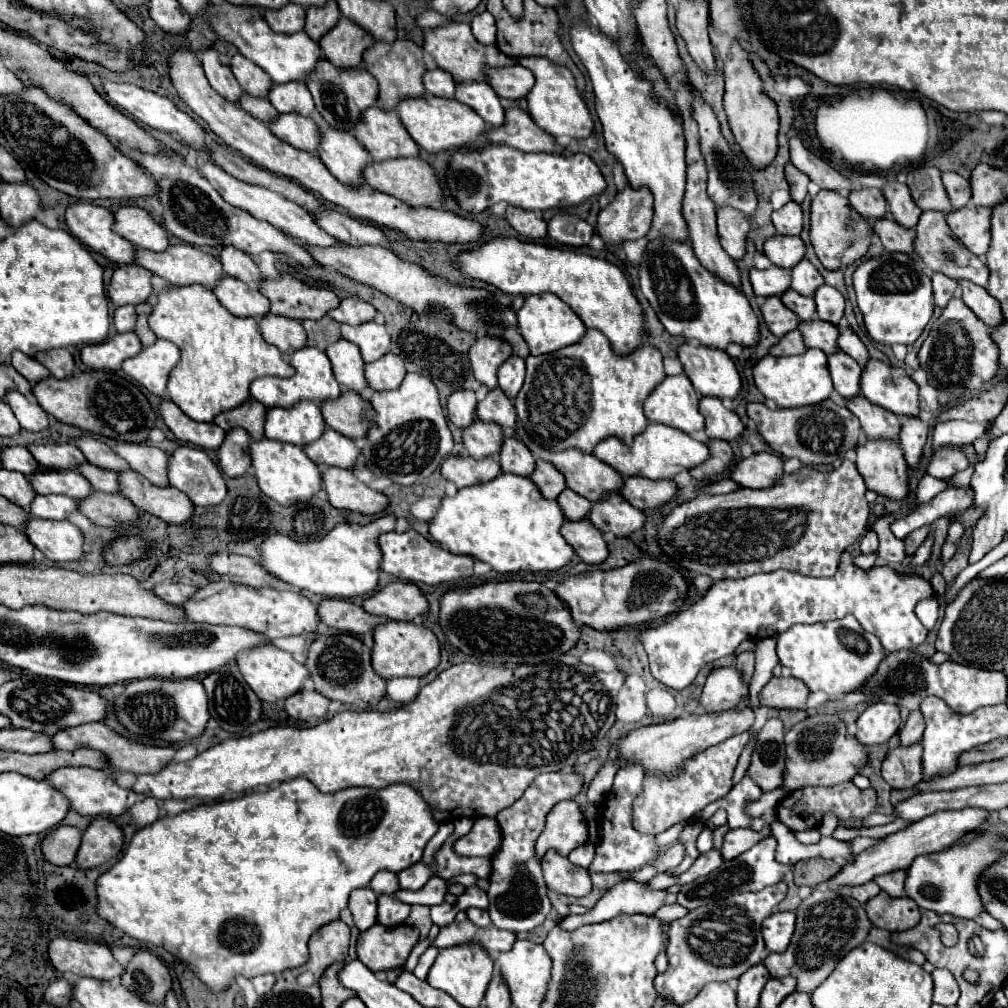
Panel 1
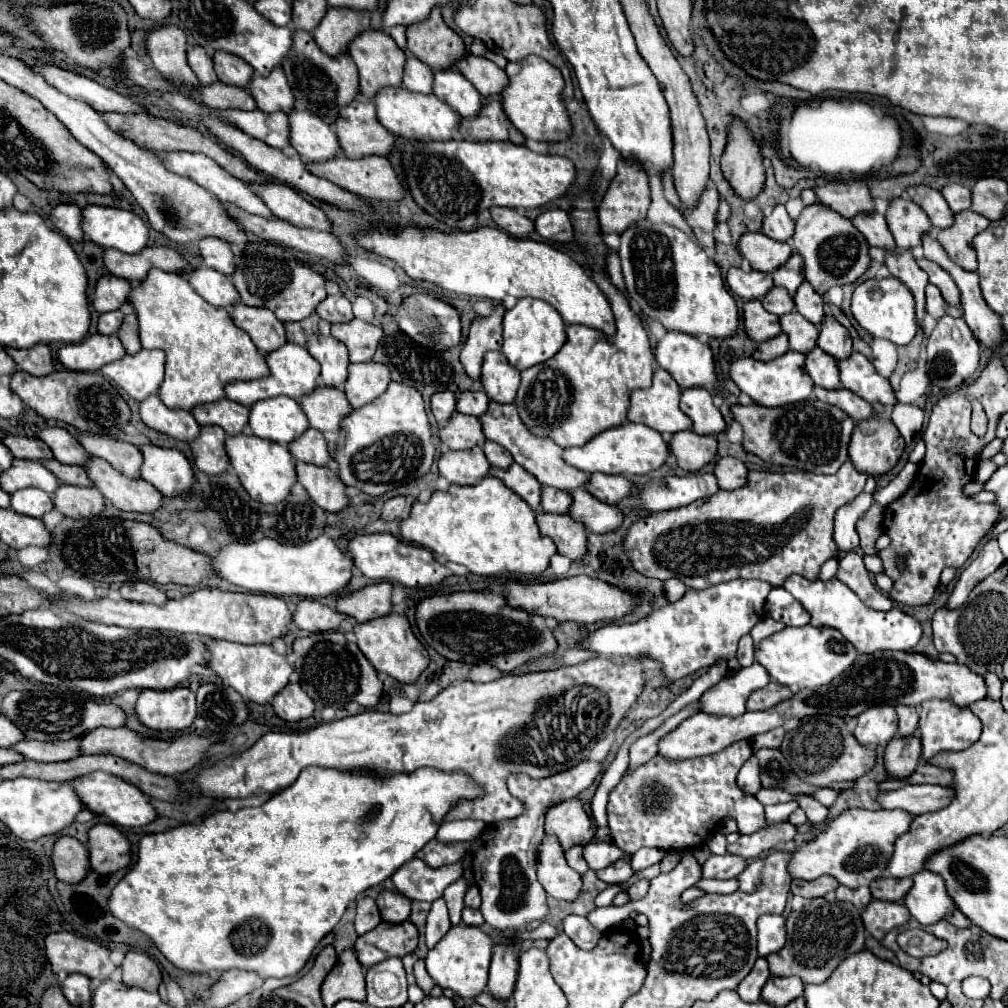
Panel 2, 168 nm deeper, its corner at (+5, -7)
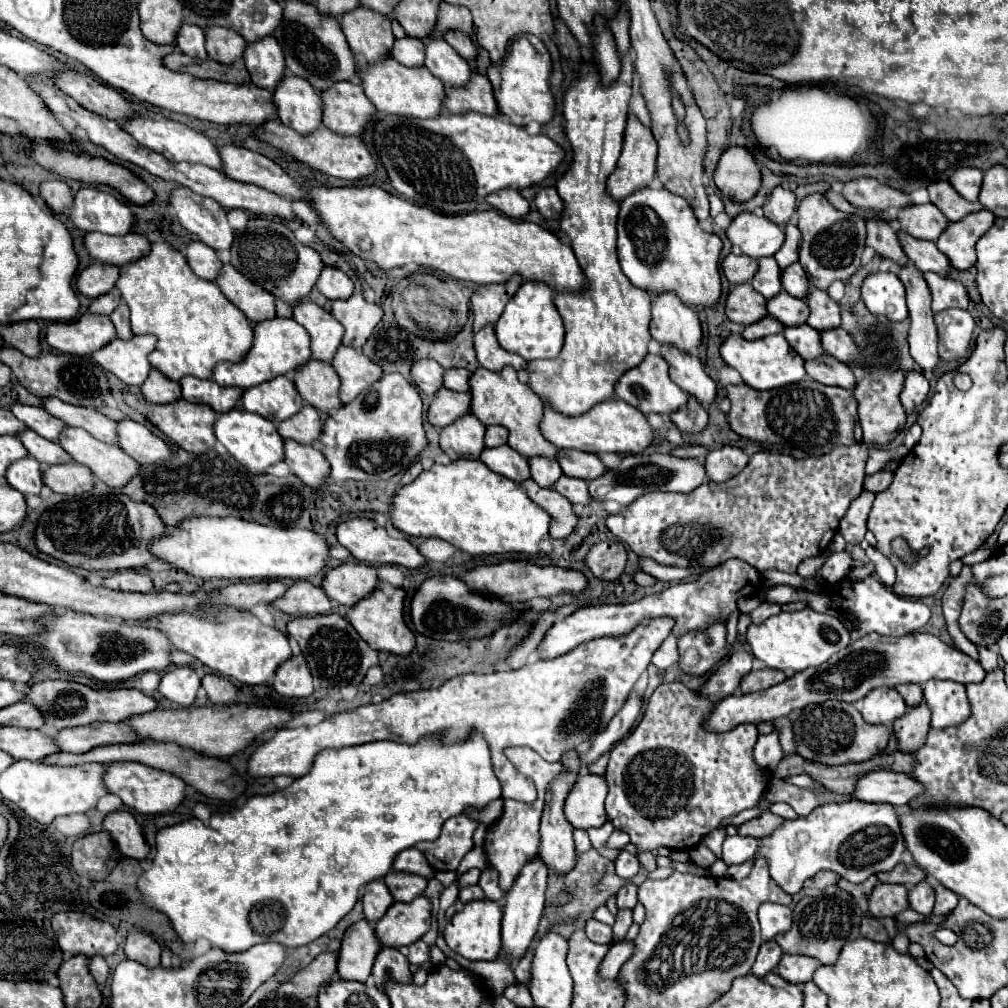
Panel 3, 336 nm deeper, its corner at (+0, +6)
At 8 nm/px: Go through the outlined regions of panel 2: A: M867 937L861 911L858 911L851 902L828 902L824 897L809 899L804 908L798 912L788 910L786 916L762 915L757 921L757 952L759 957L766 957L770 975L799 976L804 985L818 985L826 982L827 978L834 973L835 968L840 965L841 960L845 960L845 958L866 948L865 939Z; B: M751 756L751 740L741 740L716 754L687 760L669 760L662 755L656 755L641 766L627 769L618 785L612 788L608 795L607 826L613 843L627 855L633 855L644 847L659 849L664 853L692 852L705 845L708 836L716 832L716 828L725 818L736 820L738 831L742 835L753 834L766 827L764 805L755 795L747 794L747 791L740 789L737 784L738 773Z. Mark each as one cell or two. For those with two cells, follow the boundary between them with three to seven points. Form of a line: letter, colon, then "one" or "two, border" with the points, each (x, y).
A: two, border (786, 916), (784, 919), (786, 939), (783, 946), (777, 951), (764, 956)
B: one

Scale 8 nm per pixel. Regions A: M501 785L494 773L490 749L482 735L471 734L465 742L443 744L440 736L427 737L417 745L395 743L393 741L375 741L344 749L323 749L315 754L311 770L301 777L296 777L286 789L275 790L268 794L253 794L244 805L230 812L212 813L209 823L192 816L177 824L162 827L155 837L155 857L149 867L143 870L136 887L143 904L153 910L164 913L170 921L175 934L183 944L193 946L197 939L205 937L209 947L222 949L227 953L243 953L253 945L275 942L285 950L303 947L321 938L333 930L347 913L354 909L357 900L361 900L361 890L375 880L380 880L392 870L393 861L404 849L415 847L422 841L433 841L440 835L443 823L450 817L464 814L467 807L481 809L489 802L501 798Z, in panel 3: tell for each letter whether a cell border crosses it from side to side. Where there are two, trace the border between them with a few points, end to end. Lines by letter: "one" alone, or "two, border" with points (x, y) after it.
A: one

